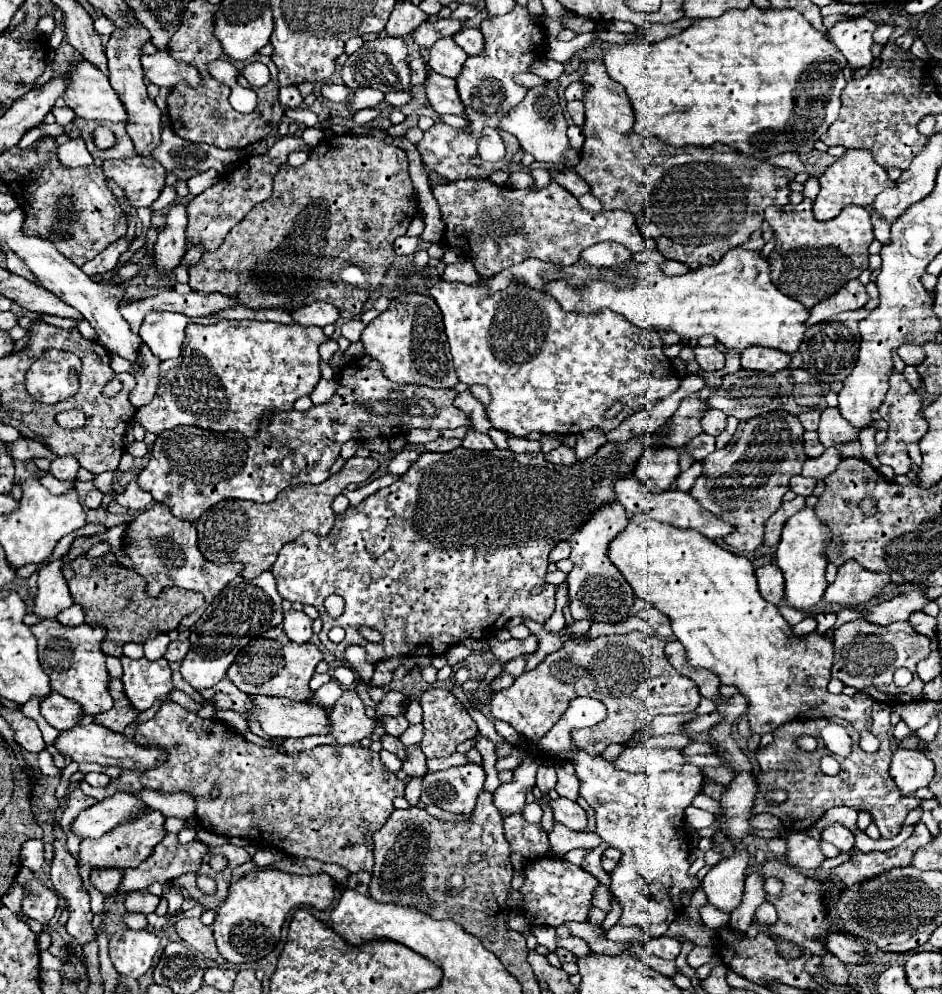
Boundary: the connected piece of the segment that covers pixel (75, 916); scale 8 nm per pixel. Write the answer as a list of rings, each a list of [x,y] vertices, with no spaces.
[[[60,831],[54,839],[54,861],[50,869],[50,879],[54,889],[62,895],[66,909],[70,913],[66,931],[76,939],[76,943],[84,945],[94,939],[96,933],[92,929],[92,911],[90,911],[90,895],[82,885],[82,877],[74,863],[74,857],[64,847],[66,835]]]

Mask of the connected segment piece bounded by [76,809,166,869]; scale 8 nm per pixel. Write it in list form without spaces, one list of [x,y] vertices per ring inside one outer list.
[[[148,809],[148,813],[142,819],[122,823],[120,827],[102,835],[100,839],[82,839],[76,863],[78,865],[90,865],[92,869],[128,869],[128,867],[136,867],[152,853],[152,849],[166,835],[164,819],[166,817],[160,811]]]

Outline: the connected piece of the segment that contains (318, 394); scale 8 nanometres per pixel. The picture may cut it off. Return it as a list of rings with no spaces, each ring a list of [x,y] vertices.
[[[320,379],[318,381],[318,387],[312,391],[310,399],[312,403],[322,403],[322,401],[328,401],[328,397],[332,397],[336,391],[336,381],[328,381],[328,379]]]

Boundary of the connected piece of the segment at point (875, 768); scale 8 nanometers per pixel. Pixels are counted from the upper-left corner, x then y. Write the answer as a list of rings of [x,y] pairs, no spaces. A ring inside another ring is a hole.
[[[881,702],[874,703],[874,713],[872,713],[872,725],[870,731],[880,739],[880,749],[876,753],[866,753],[860,749],[860,745],[852,745],[852,751],[848,757],[836,757],[840,763],[840,773],[834,777],[826,777],[820,771],[820,757],[824,753],[830,753],[820,737],[820,731],[826,727],[826,723],[837,723],[848,729],[852,736],[852,743],[860,743],[860,737],[854,735],[854,728],[851,724],[842,719],[808,719],[808,721],[792,721],[776,731],[776,737],[770,745],[760,747],[756,751],[756,761],[760,765],[758,771],[758,781],[760,781],[760,791],[758,797],[766,797],[770,789],[786,789],[788,799],[784,803],[766,803],[764,799],[756,801],[754,813],[772,813],[776,815],[788,831],[804,831],[816,823],[816,819],[826,813],[834,805],[850,805],[856,811],[868,811],[874,819],[874,823],[880,829],[880,835],[884,839],[892,839],[898,835],[902,821],[906,813],[914,807],[920,805],[920,799],[914,795],[902,795],[892,777],[888,775],[890,759],[892,759],[892,749],[888,741],[888,731],[890,723],[890,707]],[[796,735],[814,735],[818,739],[818,749],[814,753],[800,751],[798,745],[794,743]]]

